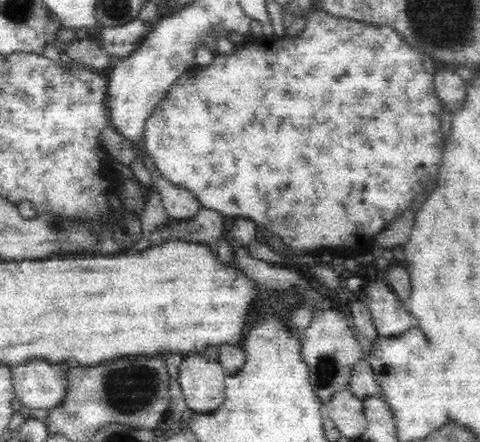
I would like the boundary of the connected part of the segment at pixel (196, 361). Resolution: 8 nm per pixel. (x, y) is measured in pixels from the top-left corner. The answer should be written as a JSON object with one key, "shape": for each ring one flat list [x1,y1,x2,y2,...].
{"shape":[[192,353,183,357,178,368,178,382,187,408,205,414,219,408,226,396,226,373,219,361,211,361,202,353]]}

